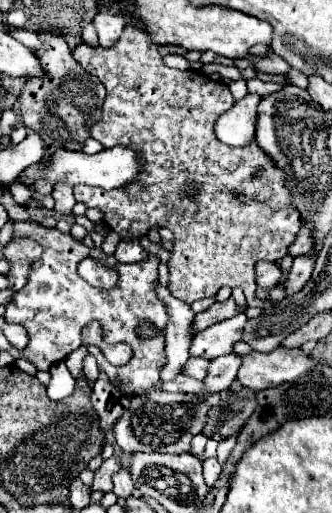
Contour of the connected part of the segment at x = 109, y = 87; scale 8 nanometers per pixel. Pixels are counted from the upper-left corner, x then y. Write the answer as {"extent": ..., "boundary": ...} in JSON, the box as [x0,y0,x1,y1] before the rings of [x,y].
{"extent":[72,19,300,304],"boundary":[[[134,19],[125,26],[112,47],[92,48],[82,42],[72,54],[80,66],[98,76],[106,88],[102,116],[90,126],[90,138],[98,140],[104,148],[124,146],[138,150],[144,160],[138,178],[130,186],[104,190],[78,184],[73,187],[76,201],[88,208],[98,208],[104,214],[104,224],[118,232],[122,240],[142,240],[152,228],[172,230],[174,244],[166,266],[170,270],[168,290],[174,298],[192,304],[194,300],[216,296],[222,286],[240,286],[244,294],[254,294],[254,264],[258,260],[280,262],[288,254],[288,248],[294,244],[300,230],[300,212],[286,188],[286,172],[280,170],[262,148],[258,148],[255,138],[246,146],[232,148],[214,136],[216,118],[234,104],[228,86],[194,70],[180,72],[168,68],[158,54],[158,46],[150,42],[148,34],[140,30],[139,22]]]}

